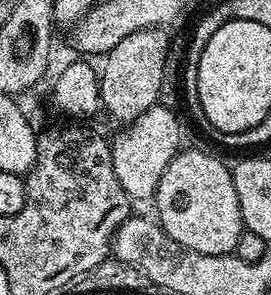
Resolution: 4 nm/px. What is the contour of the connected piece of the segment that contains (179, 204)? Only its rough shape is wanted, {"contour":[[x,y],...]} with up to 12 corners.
{"contour":[[186,148],[158,182],[180,246],[231,254],[243,229],[232,169]]}

